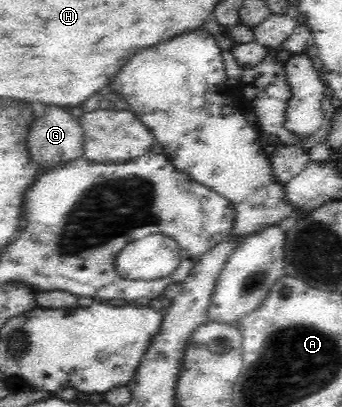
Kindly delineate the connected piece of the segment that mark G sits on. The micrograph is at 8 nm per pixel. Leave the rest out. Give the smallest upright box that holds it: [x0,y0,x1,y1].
[28,105,83,165]

